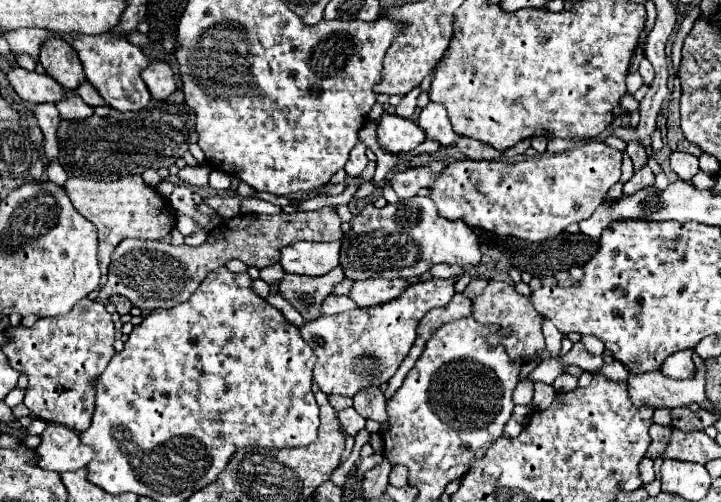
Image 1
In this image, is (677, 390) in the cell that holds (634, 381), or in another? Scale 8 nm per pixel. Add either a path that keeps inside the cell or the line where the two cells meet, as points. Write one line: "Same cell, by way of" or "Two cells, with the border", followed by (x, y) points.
Same cell, by way of (673, 387)

